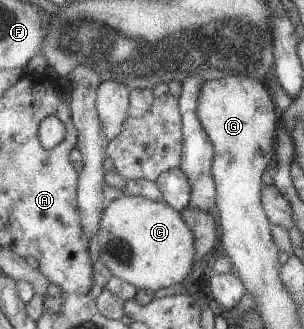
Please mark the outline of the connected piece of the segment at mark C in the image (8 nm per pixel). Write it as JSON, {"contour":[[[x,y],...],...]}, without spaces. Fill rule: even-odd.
{"contour":[[[122,194],[117,199],[105,203],[98,226],[99,259],[107,270],[117,278],[132,284],[137,290],[167,288],[179,284],[191,272],[196,260],[194,236],[181,218],[180,211],[171,208],[165,201],[154,201],[139,195]]]}

